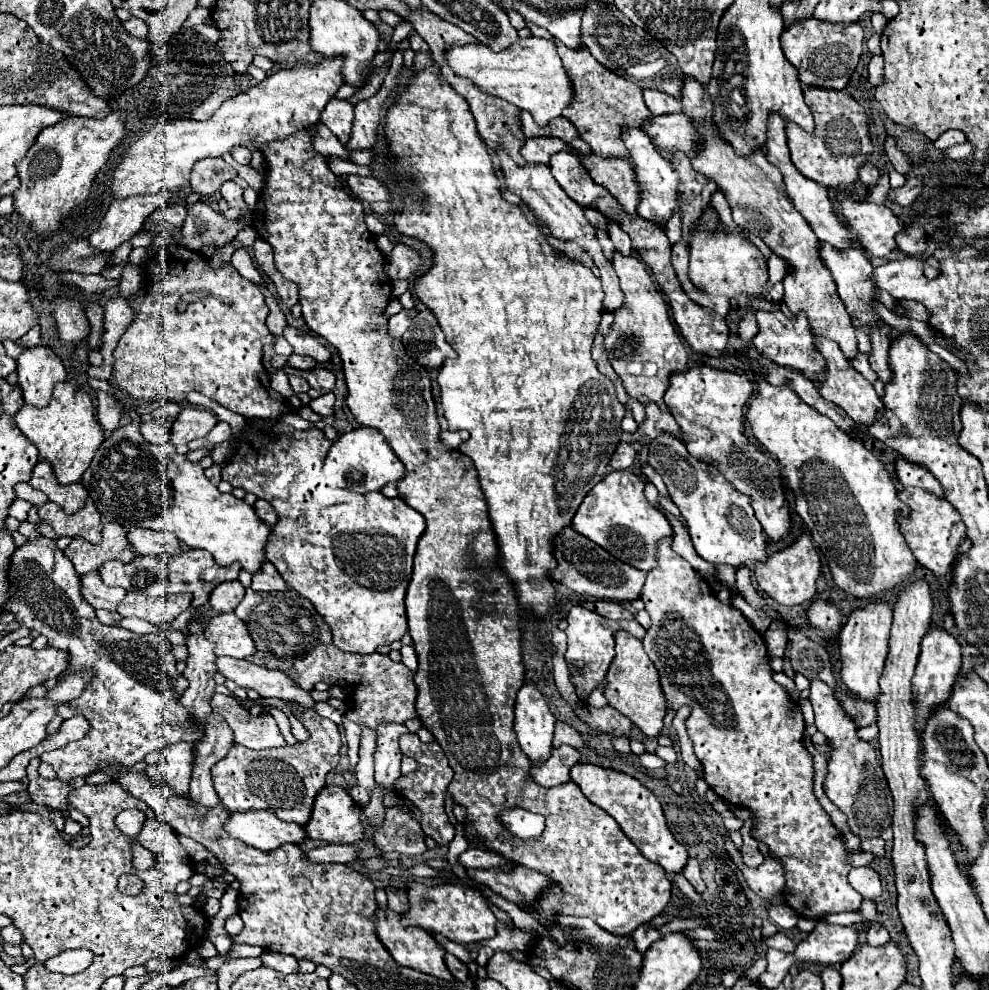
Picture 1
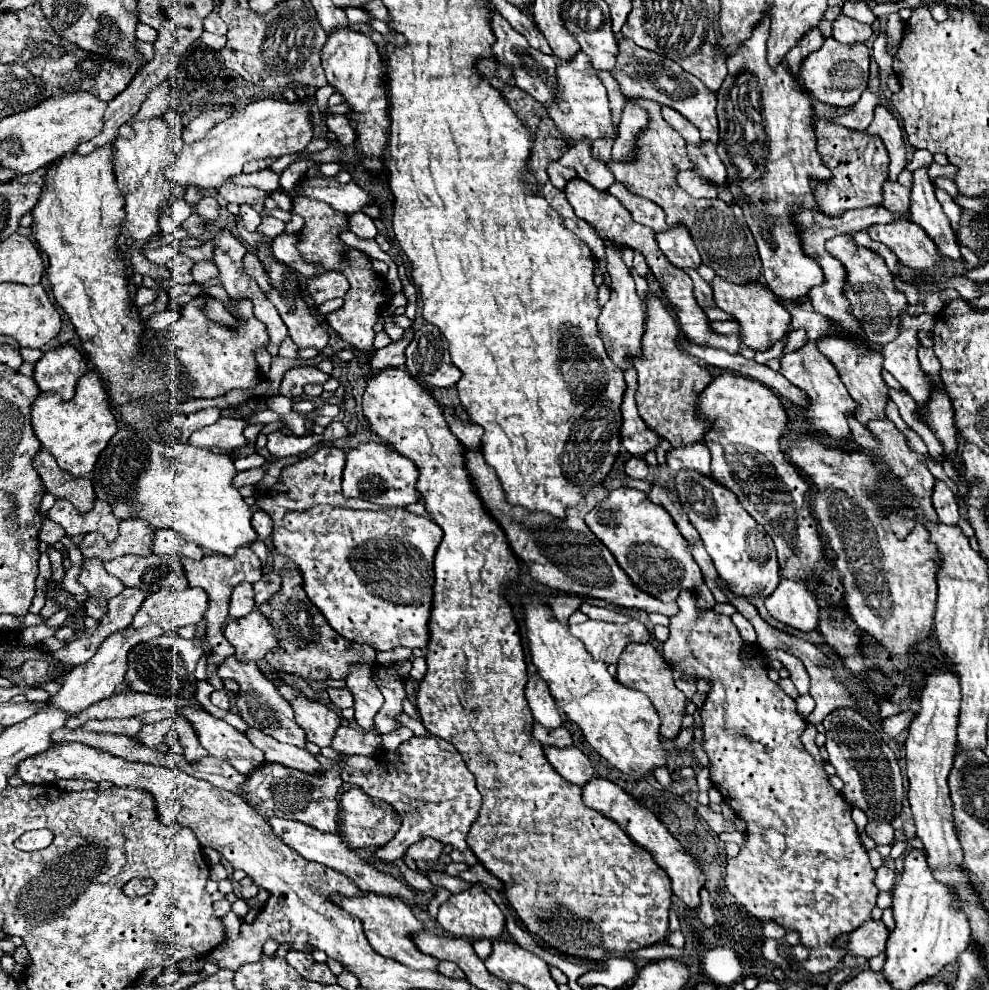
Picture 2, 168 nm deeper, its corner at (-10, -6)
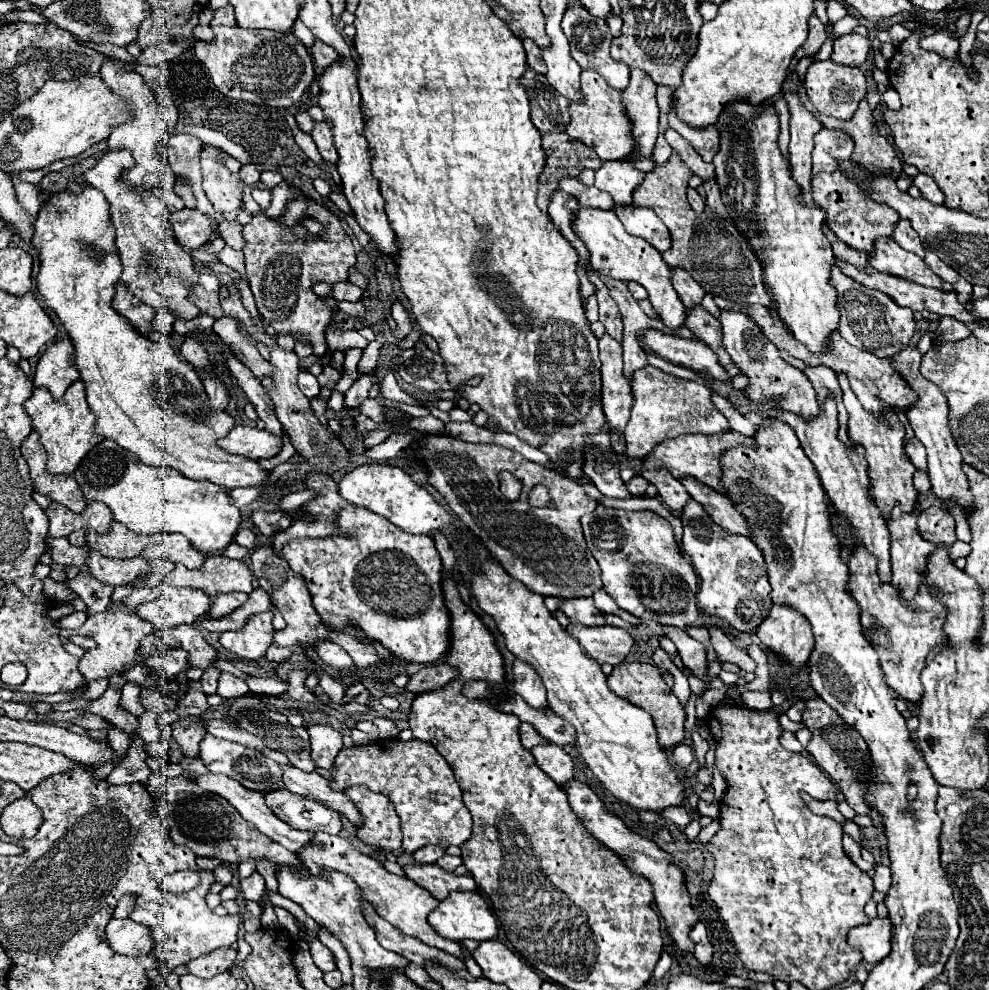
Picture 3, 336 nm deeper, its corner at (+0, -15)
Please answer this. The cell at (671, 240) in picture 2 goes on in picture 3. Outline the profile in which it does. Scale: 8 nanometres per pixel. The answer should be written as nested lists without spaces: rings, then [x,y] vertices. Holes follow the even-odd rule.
[[[670,268],[670,270],[672,270],[672,286],[676,288],[684,308],[690,310],[692,306],[700,304],[700,300],[706,294],[704,288],[696,284],[696,280],[692,280],[692,276],[688,276],[688,272],[684,272],[682,268]]]

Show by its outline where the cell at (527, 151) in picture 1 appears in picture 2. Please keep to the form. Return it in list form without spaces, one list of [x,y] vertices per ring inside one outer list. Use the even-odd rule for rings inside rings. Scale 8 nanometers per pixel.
[[[550,163],[548,175],[550,175],[550,181],[552,181],[552,185],[554,185],[556,189],[564,189],[570,179],[578,179],[578,173],[576,173],[576,171],[564,169],[560,163]]]

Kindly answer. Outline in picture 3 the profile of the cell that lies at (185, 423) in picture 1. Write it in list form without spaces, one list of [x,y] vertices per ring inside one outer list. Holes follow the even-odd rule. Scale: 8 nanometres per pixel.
[[[234,426],[228,432],[228,436],[218,440],[218,444],[230,454],[248,456],[250,460],[260,460],[260,458],[276,456],[282,448],[282,438],[266,430],[258,430],[250,426]]]

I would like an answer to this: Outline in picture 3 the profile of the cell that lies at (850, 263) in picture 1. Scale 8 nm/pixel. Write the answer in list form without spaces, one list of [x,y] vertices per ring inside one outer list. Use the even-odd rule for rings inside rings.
[[[904,350],[904,352],[898,352],[896,356],[892,356],[892,364],[896,364],[896,372],[900,372],[900,376],[904,376],[904,382],[918,396],[918,402],[912,404],[906,418],[908,418],[916,438],[928,450],[928,476],[930,476],[932,490],[936,492],[936,496],[942,498],[942,500],[946,500],[950,496],[956,496],[958,504],[964,510],[968,510],[970,504],[972,504],[972,494],[968,492],[968,480],[966,480],[966,476],[962,472],[960,450],[958,450],[952,434],[950,434],[950,428],[948,428],[948,404],[946,404],[944,394],[920,374],[920,370],[918,370],[920,360],[922,360],[922,354],[918,350]]]

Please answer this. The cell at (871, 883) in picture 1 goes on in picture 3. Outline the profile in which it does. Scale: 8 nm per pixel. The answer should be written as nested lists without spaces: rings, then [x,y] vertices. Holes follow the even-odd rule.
[[[876,866],[876,874],[874,874],[874,888],[878,890],[878,892],[882,892],[882,894],[886,894],[888,892],[888,888],[890,888],[890,868],[888,866]]]

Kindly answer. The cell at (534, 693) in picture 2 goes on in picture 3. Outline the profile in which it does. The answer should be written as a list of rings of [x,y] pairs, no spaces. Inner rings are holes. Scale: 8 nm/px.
[[[522,660],[514,662],[514,690],[532,708],[540,708],[540,710],[548,708],[546,688],[544,688],[540,676],[532,670],[530,664],[526,664]]]

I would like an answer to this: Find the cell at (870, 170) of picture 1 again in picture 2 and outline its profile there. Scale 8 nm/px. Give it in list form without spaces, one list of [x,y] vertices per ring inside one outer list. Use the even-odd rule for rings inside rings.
[[[886,181],[884,183],[884,207],[890,213],[898,213],[904,217],[906,211],[910,209],[910,189],[902,187],[900,183]]]

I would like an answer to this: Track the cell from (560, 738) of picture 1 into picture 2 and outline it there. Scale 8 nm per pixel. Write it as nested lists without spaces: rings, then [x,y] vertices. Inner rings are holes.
[[[534,725],[532,735],[542,743],[542,745],[552,745],[552,747],[570,747],[572,745],[572,737],[564,727],[556,727],[556,729],[546,729],[542,725]]]

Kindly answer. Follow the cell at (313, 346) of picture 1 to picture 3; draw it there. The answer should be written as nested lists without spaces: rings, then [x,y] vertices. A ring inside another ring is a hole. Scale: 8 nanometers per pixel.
[[[298,198],[288,204],[288,210],[280,222],[272,222],[264,212],[258,212],[250,224],[244,226],[242,236],[246,240],[246,274],[252,294],[256,298],[256,308],[262,314],[266,326],[284,336],[294,336],[296,340],[306,340],[312,344],[316,356],[326,352],[326,326],[332,320],[330,306],[324,304],[312,292],[314,282],[348,282],[348,271],[356,264],[356,252],[350,236],[340,226],[338,218],[324,206],[310,198]],[[302,216],[312,216],[326,224],[326,240],[302,242],[292,234],[284,234],[284,226],[294,226]]]

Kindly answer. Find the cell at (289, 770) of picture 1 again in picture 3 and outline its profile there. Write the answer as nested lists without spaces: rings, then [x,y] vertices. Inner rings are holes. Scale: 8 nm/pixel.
[[[284,788],[276,792],[266,792],[264,794],[268,808],[284,820],[288,826],[296,830],[308,830],[308,832],[328,832],[328,834],[338,834],[342,824],[340,824],[340,814],[332,808],[326,808],[324,804],[318,806],[314,800],[296,796]]]

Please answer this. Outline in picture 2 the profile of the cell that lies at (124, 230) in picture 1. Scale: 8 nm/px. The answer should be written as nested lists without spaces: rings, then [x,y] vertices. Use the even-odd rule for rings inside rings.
[[[154,117],[148,121],[132,121],[134,137],[118,139],[114,143],[114,175],[118,189],[126,199],[126,221],[122,227],[122,235],[134,241],[146,241],[150,235],[158,233],[158,205],[170,201],[176,195],[184,193],[184,189],[170,179],[166,179],[166,167],[174,165],[174,157],[178,149],[182,149],[184,141],[180,135],[166,123],[164,117]]]

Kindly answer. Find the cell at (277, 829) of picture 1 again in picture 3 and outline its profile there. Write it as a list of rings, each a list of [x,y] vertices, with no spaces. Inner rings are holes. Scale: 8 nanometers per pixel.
[[[316,832],[314,838],[312,838],[312,844],[304,844],[304,848],[300,848],[300,852],[296,852],[296,856],[302,860],[302,864],[308,868],[308,872],[312,876],[324,878],[326,870],[344,872],[346,876],[350,876],[362,888],[364,898],[378,908],[378,914],[384,920],[388,920],[390,924],[394,924],[404,934],[414,936],[414,938],[418,938],[420,942],[424,942],[428,946],[440,948],[440,950],[444,950],[444,952],[448,952],[452,956],[458,956],[458,958],[464,958],[462,952],[460,952],[458,942],[452,942],[448,938],[438,936],[432,930],[432,926],[428,924],[428,920],[426,920],[426,916],[438,906],[438,900],[430,892],[422,890],[414,880],[390,874],[378,860],[374,860],[374,858],[358,852],[342,836],[330,836],[330,834],[324,834],[324,832]]]

